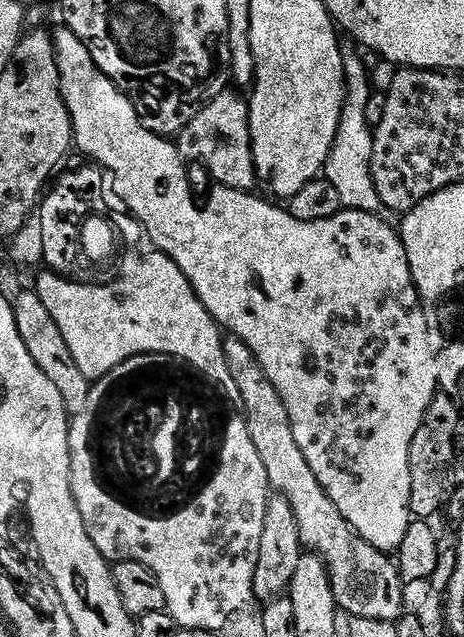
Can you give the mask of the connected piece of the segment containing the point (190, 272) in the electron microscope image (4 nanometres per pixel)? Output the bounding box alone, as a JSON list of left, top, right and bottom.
[53,26,440,554]

